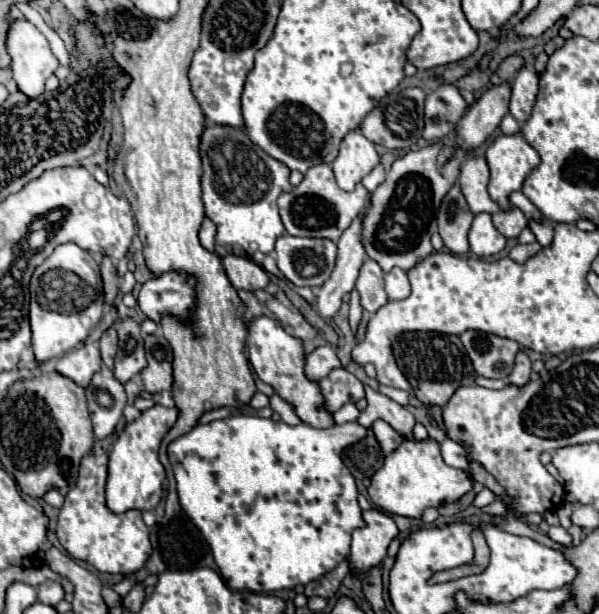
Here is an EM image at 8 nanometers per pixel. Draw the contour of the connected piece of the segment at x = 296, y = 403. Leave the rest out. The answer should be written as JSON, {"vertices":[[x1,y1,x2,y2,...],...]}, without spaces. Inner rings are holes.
{"vertices":[[266,315,246,319,248,335,246,335,246,351,248,351,248,363,252,365,254,373,268,385,274,387,274,391,288,401,296,415,312,425,312,427,330,427,334,425,332,415,324,411,322,407,322,395,318,389,318,383,308,381,304,375,304,347,302,341,296,337,290,337,282,325,276,319,270,319]]}

